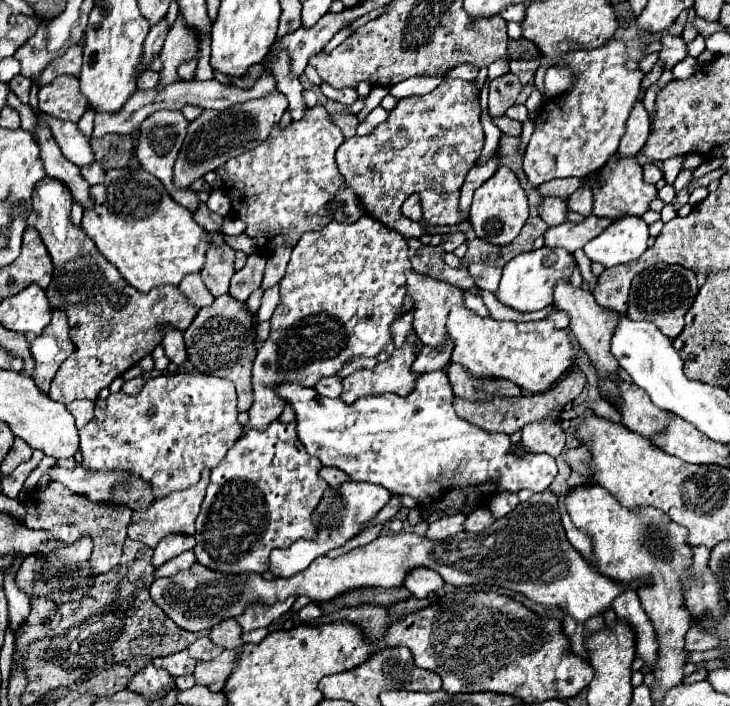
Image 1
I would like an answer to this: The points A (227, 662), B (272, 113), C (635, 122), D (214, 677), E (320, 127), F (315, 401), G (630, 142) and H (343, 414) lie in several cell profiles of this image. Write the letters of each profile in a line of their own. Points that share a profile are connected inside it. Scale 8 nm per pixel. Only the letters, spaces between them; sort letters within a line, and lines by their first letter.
A D
B
C G
E
F H

